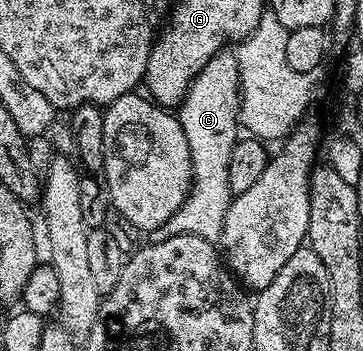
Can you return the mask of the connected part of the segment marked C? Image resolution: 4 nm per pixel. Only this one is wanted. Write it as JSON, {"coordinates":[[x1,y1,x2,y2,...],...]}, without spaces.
{"coordinates":[[232,47,218,50,202,67,202,71,198,71,178,106,180,126,182,131,186,131,186,143,190,143,192,186,182,207,178,207,178,211,174,211,174,215,170,215,162,227,151,230,151,243,162,243,174,235,198,235,216,243,224,236,226,211,232,206,234,196,230,191,230,151,234,151,242,129,236,52]]}

